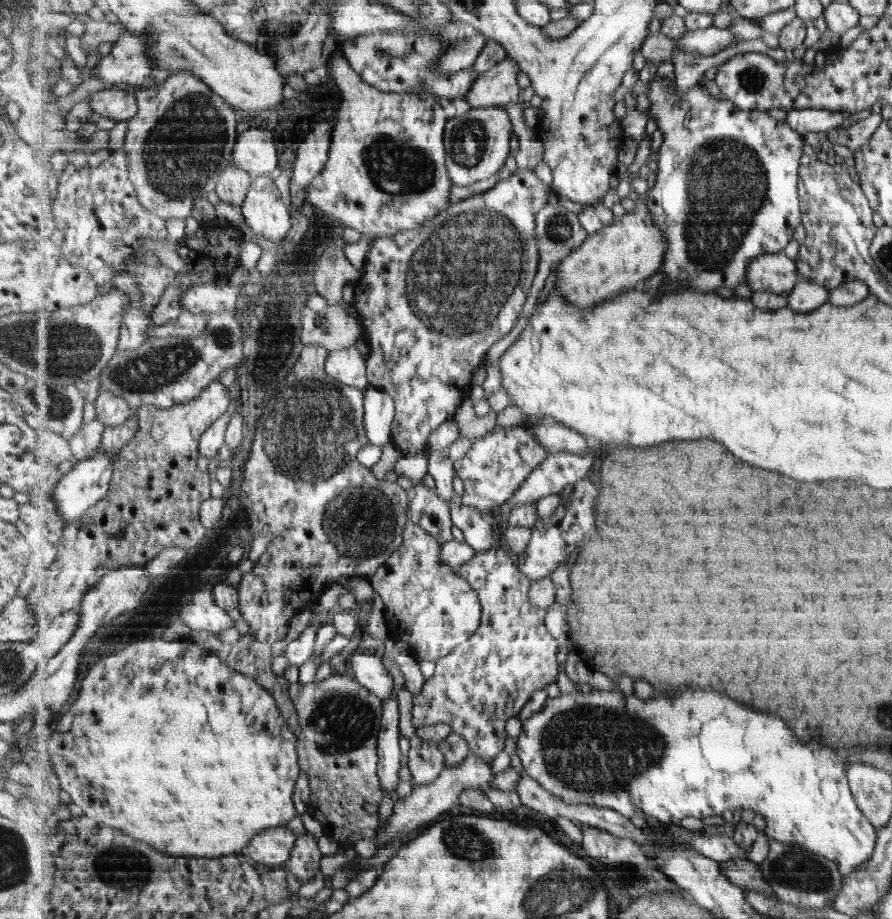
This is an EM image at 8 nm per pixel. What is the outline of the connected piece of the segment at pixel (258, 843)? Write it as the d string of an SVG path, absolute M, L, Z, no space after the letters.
M283 826L268 828L259 836L252 838L251 846L243 850L243 855L266 865L283 864L292 857L297 839L297 834L289 828Z

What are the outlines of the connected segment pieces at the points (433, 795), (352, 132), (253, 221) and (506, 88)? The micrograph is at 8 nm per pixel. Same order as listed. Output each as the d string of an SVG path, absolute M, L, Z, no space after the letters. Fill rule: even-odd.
M470 752L468 757L456 767L452 769L445 768L441 771L440 777L428 785L416 785L409 796L397 799L393 806L393 813L386 826L380 825L378 830L378 841L376 850L389 842L391 838L400 836L400 844L405 842L405 836L411 836L413 830L420 830L423 826L433 824L435 818L439 818L441 814L445 814L447 810L451 810L455 804L460 802L461 794L468 789L485 789L494 779L493 766L488 763L482 756Z
M334 44L335 50L331 52L331 64L330 64L330 71L329 74L331 75L331 78L335 80L335 84L337 84L337 88L339 88L339 92L341 92L341 103L339 104L339 111L338 111L338 118L336 122L336 126L334 128L334 132L332 133L332 145L330 148L330 153L329 153L329 160L327 161L327 164L325 165L325 168L323 169L323 172L321 175L319 175L317 178L313 179L313 182L307 187L306 193L305 193L305 199L307 202L310 202L311 205L315 207L319 207L324 213L328 215L332 215L333 218L335 218L335 223L338 226L341 227L349 227L349 228L354 228L355 230L361 232L363 237L365 238L374 238L374 237L388 237L391 235L394 235L395 233L398 233L399 231L402 230L407 230L407 229L413 229L420 227L421 225L424 225L427 221L434 219L437 216L442 216L443 215L443 210L447 209L451 203L449 202L449 196L451 196L451 190L453 190L453 184L454 182L452 181L452 178L450 177L449 170L448 170L448 154L444 145L444 132L446 129L446 124L448 121L447 116L445 116L445 112L443 112L443 106L439 104L439 101L437 98L435 98L433 95L430 95L429 93L425 92L423 94L421 93L390 93L390 92L385 92L382 90L379 90L377 87L371 86L368 82L365 82L360 74L357 74L356 70L353 70L351 67L351 64L348 62L347 58L345 58L344 54L342 52L339 52L339 50L336 49L336 44Z
M271 176L252 181L241 212L245 223L265 239L283 240L291 230L291 212Z
M507 56L507 59L502 60L493 69L477 77L465 100L473 109L519 102L519 70L521 71L519 62Z

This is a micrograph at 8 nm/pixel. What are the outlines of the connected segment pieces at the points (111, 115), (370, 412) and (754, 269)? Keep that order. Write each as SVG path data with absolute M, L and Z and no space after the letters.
M102 89L88 98L94 112L100 114L105 124L128 121L139 110L138 93L129 94L121 89Z
M368 388L365 392L365 431L370 444L384 446L392 443L396 404L383 390Z
M779 252L754 258L745 283L753 292L769 291L787 297L801 279L796 260Z

